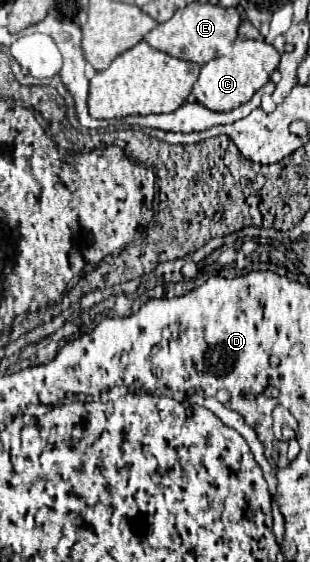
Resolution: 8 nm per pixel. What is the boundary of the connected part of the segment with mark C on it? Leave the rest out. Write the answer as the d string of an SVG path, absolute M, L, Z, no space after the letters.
M237 39L233 43L233 49L229 55L217 57L201 67L199 79L193 85L193 95L195 95L197 103L205 105L211 111L217 111L217 113L233 111L239 105L247 103L253 97L253 93L269 81L269 77L277 69L277 65L279 65L279 53L273 45L265 43L263 39L257 39L257 41Z

